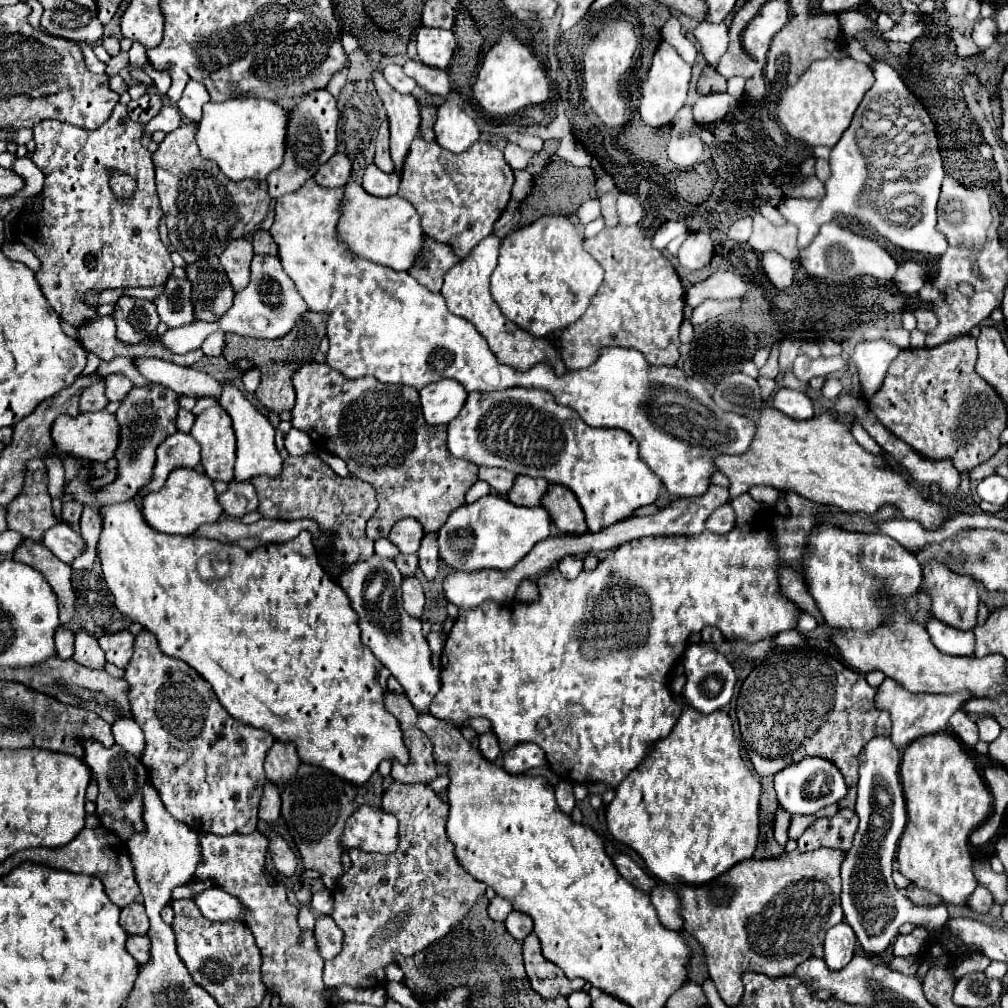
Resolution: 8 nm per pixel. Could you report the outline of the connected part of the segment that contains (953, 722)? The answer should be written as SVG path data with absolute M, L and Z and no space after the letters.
M956 712L952 718L950 718L950 728L952 732L966 744L966 746L974 746L978 742L978 728L976 724L970 720L968 714L964 712Z

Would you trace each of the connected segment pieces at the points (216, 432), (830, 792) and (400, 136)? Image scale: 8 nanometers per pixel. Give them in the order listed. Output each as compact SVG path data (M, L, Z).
M220 406L204 410L196 418L190 436L194 436L194 440L202 446L202 466L206 476L230 482L234 476L236 454L236 436L230 416Z
M808 756L796 764L786 766L774 776L774 788L780 806L790 814L816 814L820 808L840 802L848 792L848 786L842 772L838 772L838 766L820 756Z
M372 70L372 82L376 86L378 96L384 102L388 122L390 122L390 152L392 160L396 164L396 172L402 170L404 158L408 154L410 142L420 132L420 114L418 114L418 102L414 96L404 96L396 92L382 76L382 70Z

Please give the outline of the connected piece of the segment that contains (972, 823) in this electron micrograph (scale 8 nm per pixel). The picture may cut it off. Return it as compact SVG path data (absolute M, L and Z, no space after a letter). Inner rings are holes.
M948 732L920 737L909 744L901 760L900 774L908 814L896 856L900 872L918 888L942 896L946 904L972 912L968 898L978 882L972 872L974 860L968 838L992 814L992 794L986 782L972 758Z

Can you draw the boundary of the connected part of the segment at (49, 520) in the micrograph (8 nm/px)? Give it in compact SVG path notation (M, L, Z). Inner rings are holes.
M30 460L26 464L26 480L24 480L24 490L12 500L12 504L8 506L8 530L14 530L18 534L22 534L26 540L32 542L42 542L42 536L46 532L46 528L52 528L54 524L60 524L60 520L54 516L52 506L50 506L50 494L48 494L48 486L44 484L48 482L48 470L44 466L42 460Z

